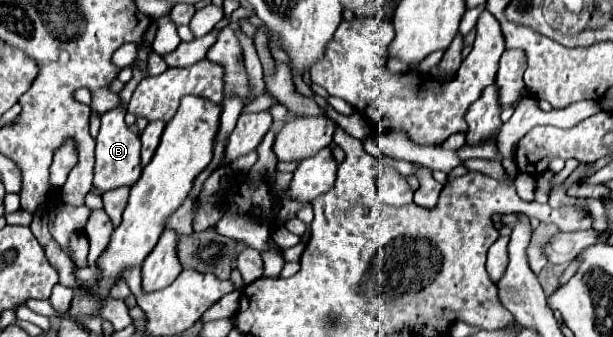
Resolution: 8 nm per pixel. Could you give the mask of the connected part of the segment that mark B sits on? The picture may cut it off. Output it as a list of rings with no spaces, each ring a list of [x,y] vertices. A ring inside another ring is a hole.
[[[133,64],[133,78],[125,84],[125,88],[119,92],[119,104],[111,110],[107,110],[101,116],[101,130],[97,136],[97,148],[95,148],[95,178],[93,178],[93,186],[101,192],[119,188],[119,186],[131,186],[137,182],[137,178],[141,176],[141,164],[139,164],[139,136],[131,134],[131,128],[125,124],[125,106],[135,90],[135,86],[139,84],[139,80],[143,78],[143,70],[139,68],[139,64]]]

